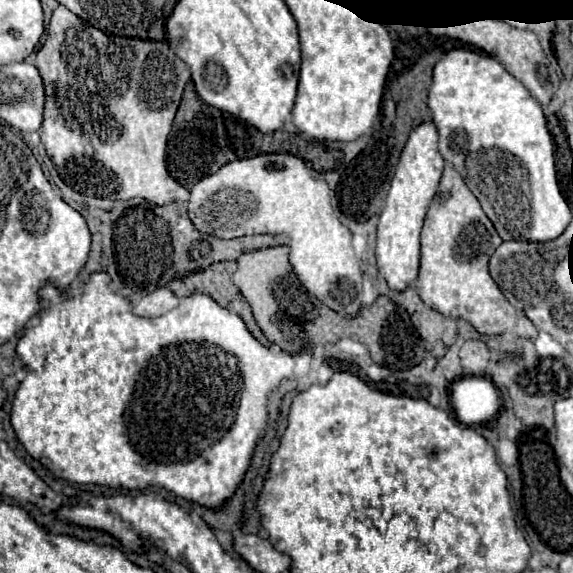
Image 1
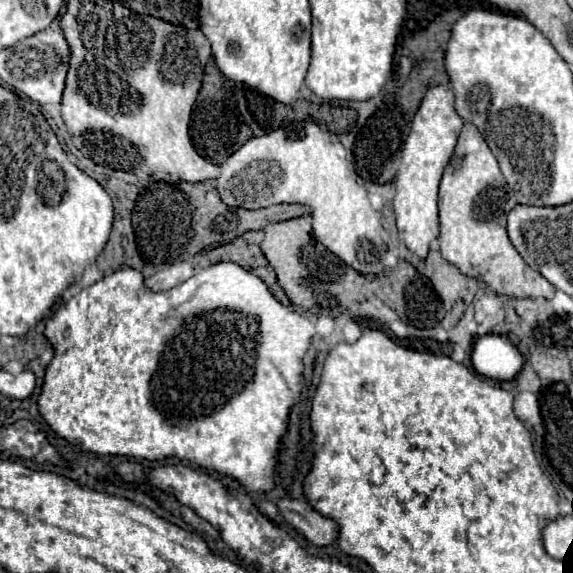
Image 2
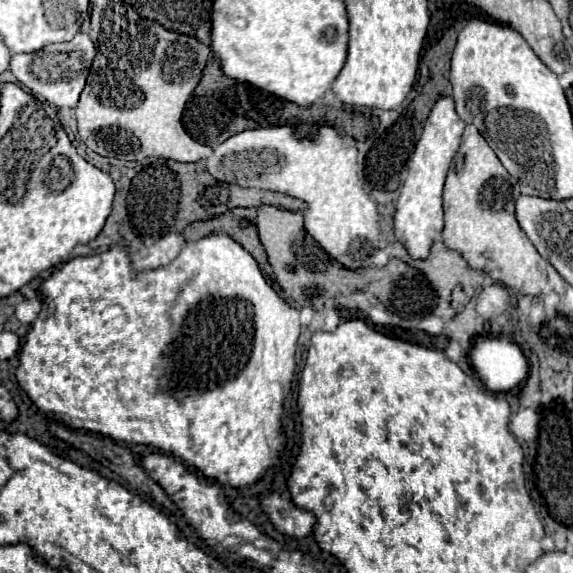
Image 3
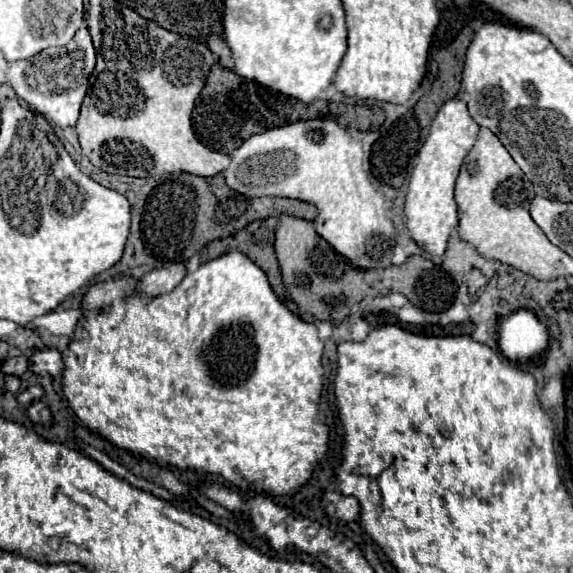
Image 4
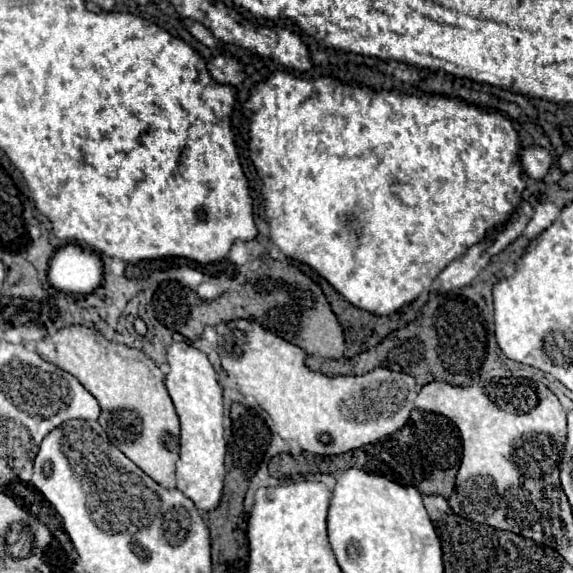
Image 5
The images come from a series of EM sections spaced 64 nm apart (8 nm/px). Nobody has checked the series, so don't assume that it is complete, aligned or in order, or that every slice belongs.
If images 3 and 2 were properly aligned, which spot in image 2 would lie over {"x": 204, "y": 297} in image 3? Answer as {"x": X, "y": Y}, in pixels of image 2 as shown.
{"x": 201, "y": 319}

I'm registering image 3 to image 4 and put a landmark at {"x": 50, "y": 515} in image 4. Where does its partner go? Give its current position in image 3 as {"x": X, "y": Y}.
{"x": 0, "y": 496}

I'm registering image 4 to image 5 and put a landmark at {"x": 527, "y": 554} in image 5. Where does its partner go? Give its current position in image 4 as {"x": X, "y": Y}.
{"x": 144, "y": 2}

